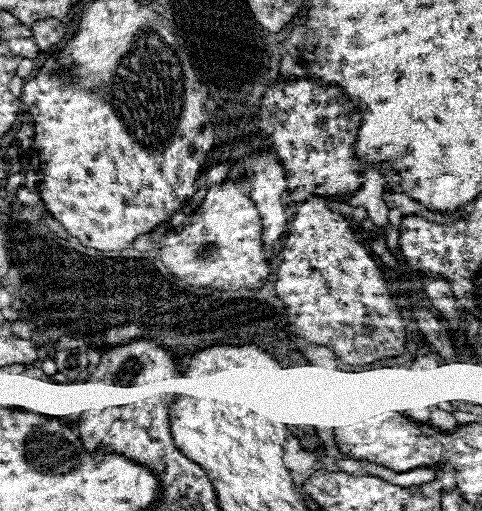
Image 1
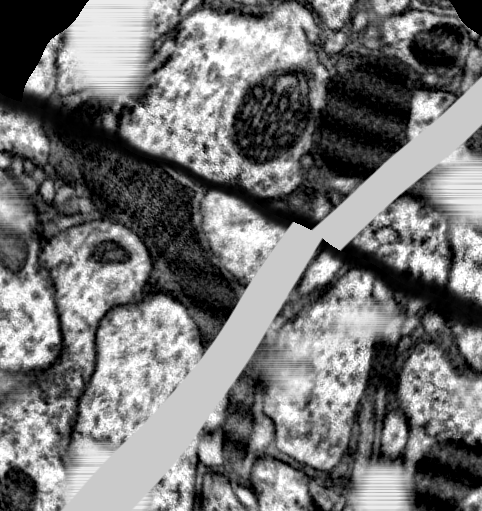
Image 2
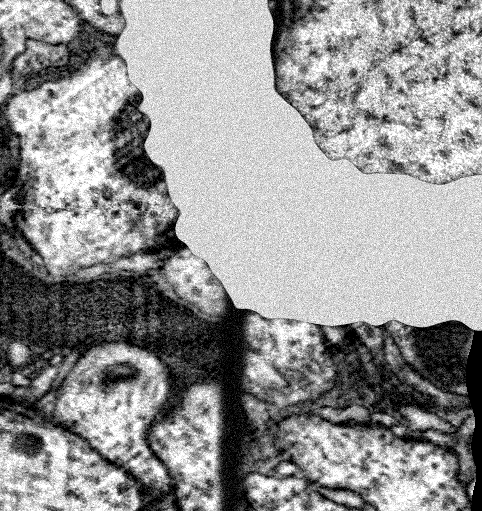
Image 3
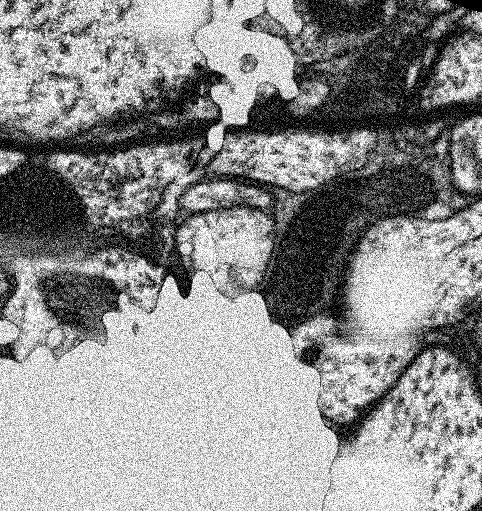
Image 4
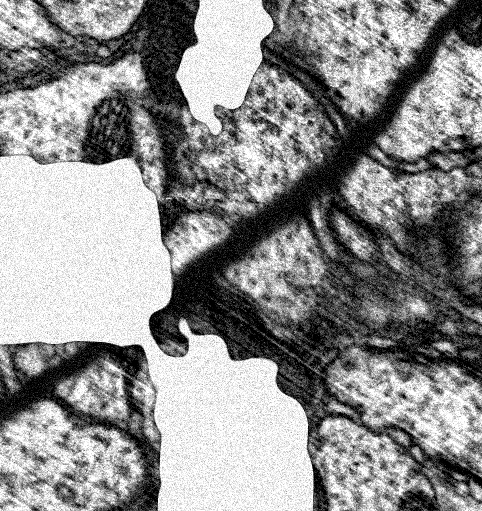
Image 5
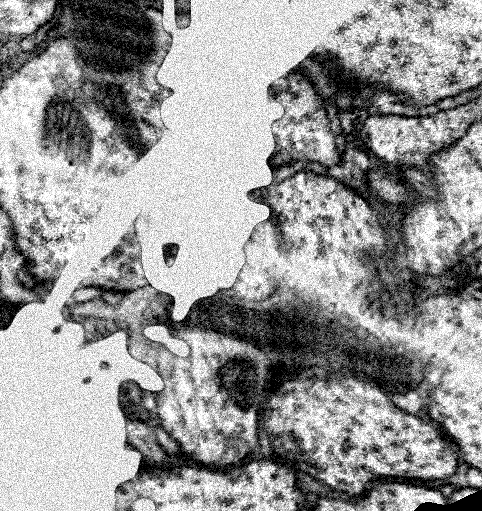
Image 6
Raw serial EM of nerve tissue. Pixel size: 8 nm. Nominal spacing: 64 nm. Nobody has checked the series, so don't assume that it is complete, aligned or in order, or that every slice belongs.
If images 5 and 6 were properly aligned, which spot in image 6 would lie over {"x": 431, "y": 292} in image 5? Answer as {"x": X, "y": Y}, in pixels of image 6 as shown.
{"x": 473, "y": 212}

